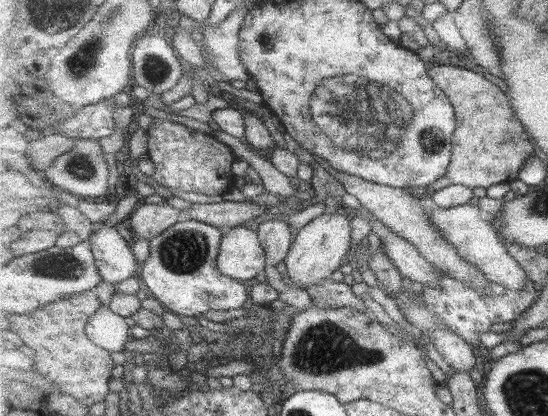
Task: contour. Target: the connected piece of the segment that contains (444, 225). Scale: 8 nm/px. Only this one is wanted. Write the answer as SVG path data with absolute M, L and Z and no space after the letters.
M469 202L453 208L439 207L437 210L431 211L430 216L430 222L436 227L436 230L447 241L455 244L459 254L467 262L477 266L477 270L481 270L491 283L501 284L513 290L523 289L527 285L529 274L505 247L505 242L501 239L495 222L481 216L481 209L477 207L477 202Z

